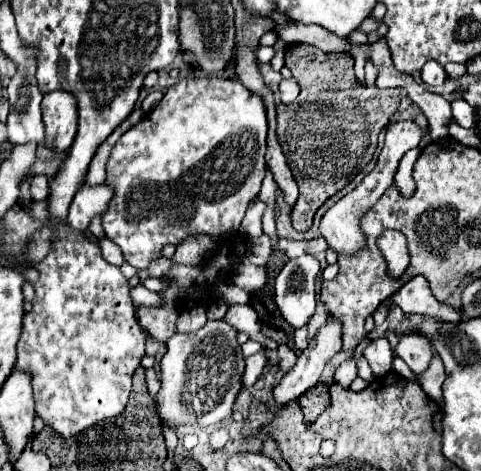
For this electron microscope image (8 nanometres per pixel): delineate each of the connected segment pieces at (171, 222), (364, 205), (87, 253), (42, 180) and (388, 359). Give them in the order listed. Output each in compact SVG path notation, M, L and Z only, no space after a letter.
M214 75L182 77L112 149L106 181L114 187L116 195L108 213L102 217L108 239L122 249L124 259L132 267L146 269L150 259L158 255L166 243L178 245L192 233L206 233L212 237L236 233L248 203L258 197L266 173L266 131L268 125L262 99L250 93L238 79Z
M398 121L398 123L388 125L384 147L382 147L382 153L378 157L374 169L362 179L362 183L352 193L348 193L342 199L338 199L324 213L324 217L320 221L320 233L328 241L328 245L332 249L336 249L338 253L354 253L356 249L360 249L364 245L364 235L360 231L360 217L362 217L362 213L366 209L370 209L380 199L380 195L394 183L394 175L396 175L396 169L398 169L398 163L400 163L402 155L408 149L418 147L420 139L422 139L422 129L414 121Z
M62 225L52 243L52 251L36 265L36 269L40 271L40 281L34 283L34 307L24 315L16 367L32 373L36 415L62 437L72 437L86 427L112 419L124 411L132 389L132 373L144 357L146 331L138 325L136 309L128 295L128 279L122 275L120 267L104 261L100 247L90 237L78 235L68 225Z
M34 175L30 181L30 193L32 193L32 201L44 201L48 197L48 177Z
M374 337L370 341L370 345L364 349L364 357L370 363L374 375L384 375L390 371L392 367L392 359L394 359L394 351L388 343L388 339L378 339Z

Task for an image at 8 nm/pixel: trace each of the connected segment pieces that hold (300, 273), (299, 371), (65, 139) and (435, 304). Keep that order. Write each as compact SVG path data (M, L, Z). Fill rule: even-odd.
M312 255L290 259L276 277L276 303L282 317L292 327L302 327L310 321L316 307L316 279L320 263Z
M328 319L328 323L318 331L310 345L300 353L292 371L286 373L282 381L274 387L272 397L276 407L298 401L302 393L306 393L318 383L324 365L340 351L340 335L340 323L336 319Z
M66 91L46 93L42 99L42 117L46 125L46 147L68 151L78 127L76 99Z
M416 275L408 283L402 285L398 293L392 295L392 301L404 311L404 313L418 313L426 317L438 317L440 321L450 321L450 323L460 323L460 307L440 303L432 297L430 285L426 277Z

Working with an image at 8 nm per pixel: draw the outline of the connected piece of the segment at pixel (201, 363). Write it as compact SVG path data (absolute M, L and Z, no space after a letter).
M208 321L200 331L178 333L168 339L168 351L160 361L162 387L156 397L156 417L162 429L176 431L182 425L214 425L232 415L232 405L242 391L246 359L240 353L236 331L222 321Z

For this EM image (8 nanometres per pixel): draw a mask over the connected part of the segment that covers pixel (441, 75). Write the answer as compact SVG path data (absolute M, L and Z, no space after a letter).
M428 61L428 65L424 65L420 75L422 75L422 81L426 85L434 85L434 87L438 87L438 85L442 85L446 81L444 67L438 61Z

